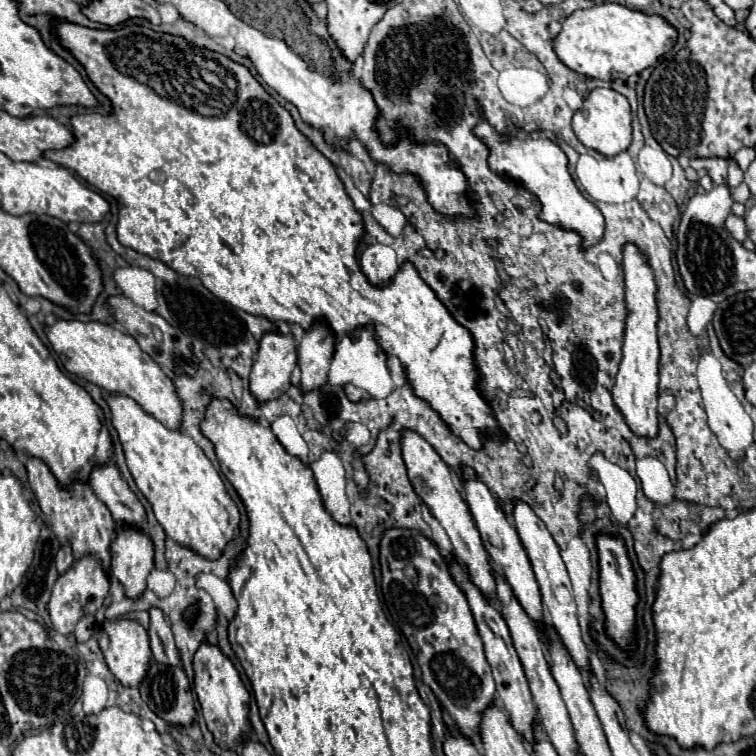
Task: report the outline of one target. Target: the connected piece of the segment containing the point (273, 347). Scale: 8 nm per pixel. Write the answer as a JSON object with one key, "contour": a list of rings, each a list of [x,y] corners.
{"contour":[[[268,333],[262,337],[250,373],[250,393],[260,405],[288,391],[290,375],[296,367],[294,343],[294,335]]]}

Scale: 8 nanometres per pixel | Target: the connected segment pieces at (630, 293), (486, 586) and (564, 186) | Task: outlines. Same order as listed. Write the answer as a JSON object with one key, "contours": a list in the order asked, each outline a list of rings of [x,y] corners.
{"contours":[[[[628,243],[624,247],[624,281],[626,281],[626,305],[628,305],[628,321],[626,321],[626,337],[624,337],[624,355],[616,375],[616,383],[612,389],[614,405],[620,409],[626,425],[634,435],[654,439],[658,435],[658,373],[656,361],[660,359],[660,349],[656,341],[656,283],[654,273],[646,263],[646,257]]],[[[404,431],[404,435],[402,435],[402,455],[404,455],[404,463],[408,467],[408,477],[412,481],[412,487],[416,491],[416,495],[430,507],[432,515],[440,521],[440,525],[448,533],[448,537],[454,545],[456,557],[462,563],[462,567],[468,571],[470,581],[484,593],[484,597],[490,603],[498,603],[494,599],[494,595],[496,595],[496,577],[492,573],[490,557],[488,557],[486,547],[480,539],[474,517],[472,517],[462,493],[458,491],[458,487],[452,481],[448,465],[444,461],[440,461],[440,455],[418,433],[412,433],[412,431]]],[[[478,121],[474,127],[474,135],[480,137],[480,141],[488,147],[488,167],[490,171],[508,177],[510,181],[522,185],[526,191],[530,191],[534,197],[538,197],[542,209],[540,209],[540,219],[560,227],[560,229],[572,229],[582,237],[580,247],[588,249],[596,243],[602,241],[604,235],[604,217],[600,209],[588,201],[576,183],[572,181],[568,173],[568,157],[548,137],[530,137],[526,133],[516,133],[516,135],[498,135],[498,131],[486,121]]]]}

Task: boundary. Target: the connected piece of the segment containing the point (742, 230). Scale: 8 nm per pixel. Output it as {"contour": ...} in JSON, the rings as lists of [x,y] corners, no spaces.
{"contour":[[[730,215],[730,217],[726,219],[726,229],[730,231],[730,235],[732,235],[736,241],[744,243],[744,239],[746,239],[746,225],[744,225],[744,219],[742,219],[742,217]]]}

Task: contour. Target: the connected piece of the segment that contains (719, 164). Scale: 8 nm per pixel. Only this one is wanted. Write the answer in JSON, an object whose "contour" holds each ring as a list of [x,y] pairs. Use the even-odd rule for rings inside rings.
{"contour":[[[696,157],[696,159],[690,159],[690,165],[694,169],[708,169],[708,175],[712,177],[714,183],[720,183],[720,181],[726,181],[726,171],[728,171],[728,161],[726,159],[720,159],[720,157]],[[692,161],[698,161],[698,163],[692,163]]]}

